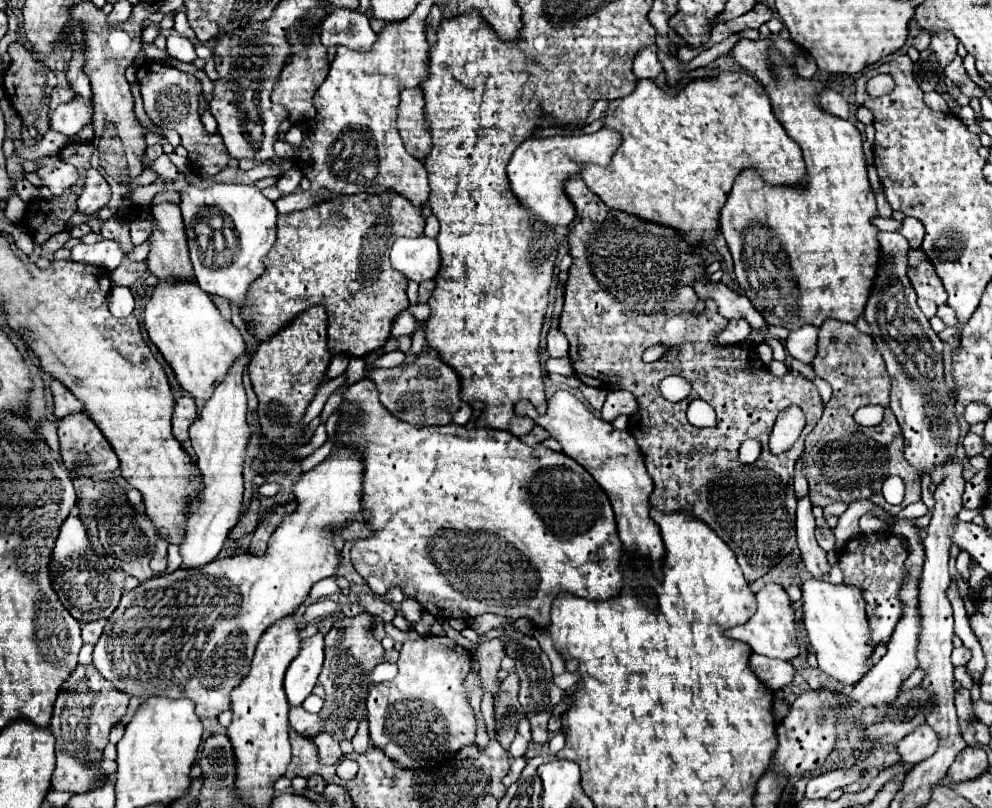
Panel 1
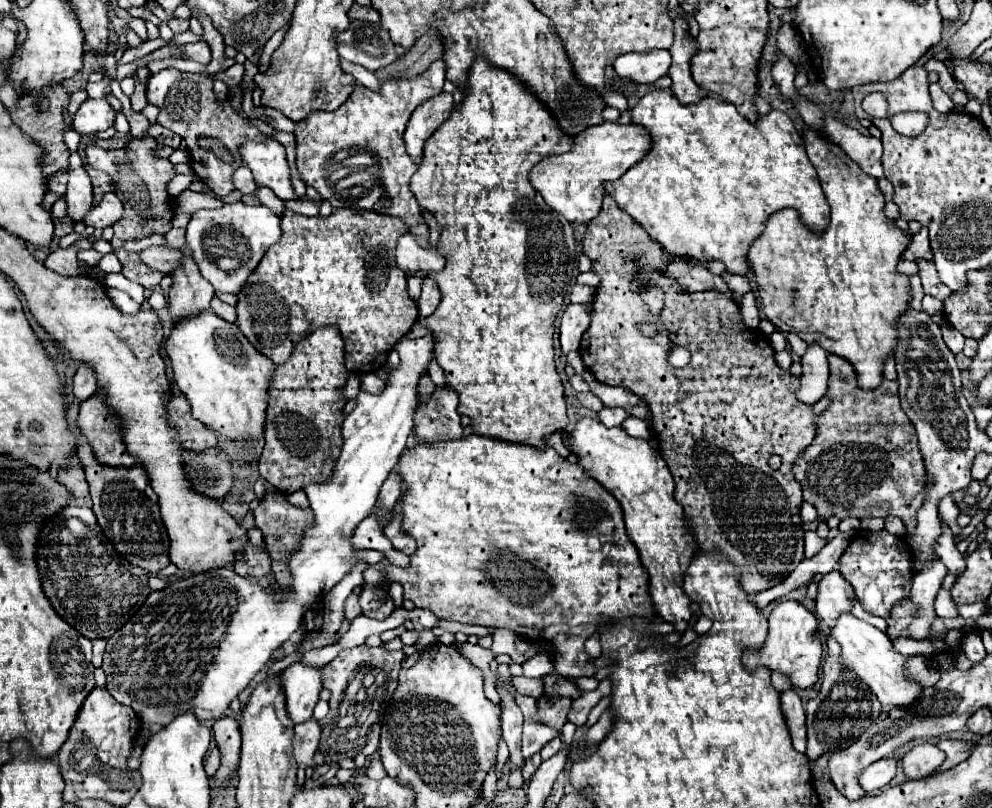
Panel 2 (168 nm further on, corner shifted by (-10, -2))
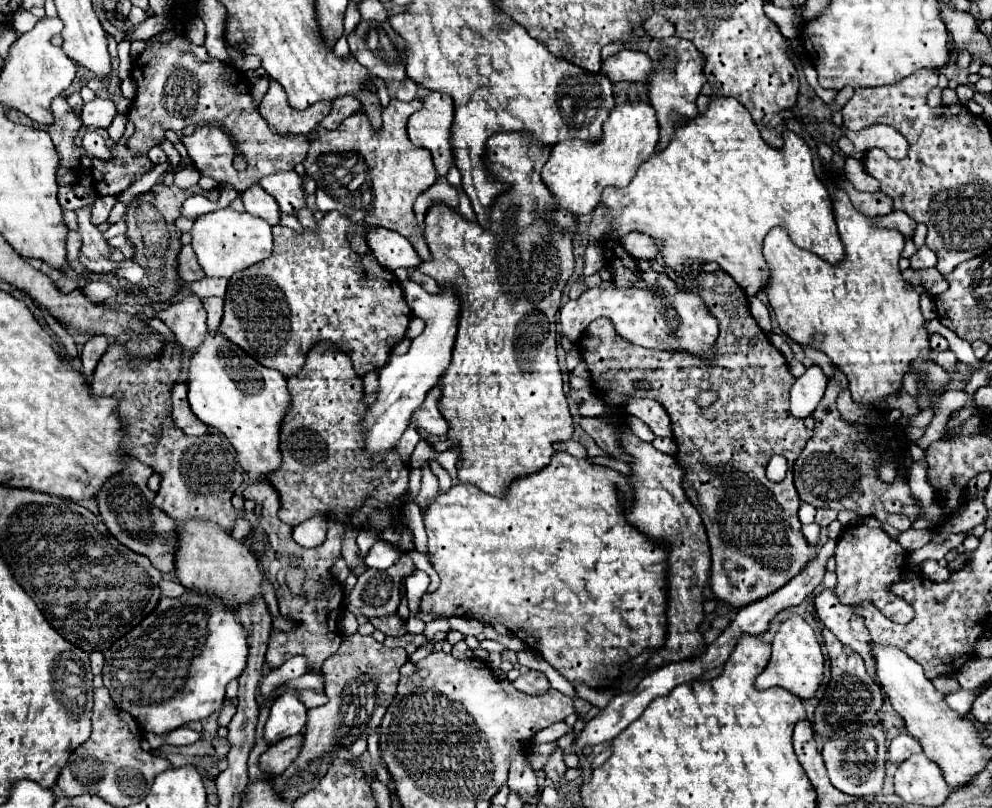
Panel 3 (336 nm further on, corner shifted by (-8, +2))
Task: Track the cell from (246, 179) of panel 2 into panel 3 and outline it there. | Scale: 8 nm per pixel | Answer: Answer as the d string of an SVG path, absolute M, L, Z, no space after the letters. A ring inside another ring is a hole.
M253 183L247 191L241 193L243 203L245 203L245 211L251 215L259 215L261 219L267 219L271 225L279 223L279 205L275 203L275 199L271 199L271 195L267 195L259 183Z

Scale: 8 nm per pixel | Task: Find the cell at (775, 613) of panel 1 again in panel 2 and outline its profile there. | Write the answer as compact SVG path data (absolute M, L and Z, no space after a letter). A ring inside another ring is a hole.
M785 601L777 605L769 617L769 635L761 651L745 651L743 663L747 671L755 671L757 667L765 667L769 671L781 671L789 675L789 681L795 689L809 689L817 683L819 663L821 663L823 647L817 635L817 619L797 601Z

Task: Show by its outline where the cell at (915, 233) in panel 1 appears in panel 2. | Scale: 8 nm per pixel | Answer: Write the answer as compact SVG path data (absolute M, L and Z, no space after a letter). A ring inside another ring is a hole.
M923 227L917 235L913 235L907 251L903 253L903 259L907 261L917 261L917 259L933 259L931 247L929 247L929 237L927 237L927 229Z

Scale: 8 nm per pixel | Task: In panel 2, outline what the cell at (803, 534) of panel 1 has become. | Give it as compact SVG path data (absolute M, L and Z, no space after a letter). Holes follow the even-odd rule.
M831 571L823 575L819 583L819 593L817 593L817 615L833 627L837 619L843 613L851 613L851 601L855 599L855 591L849 583L845 583L843 575L839 571Z

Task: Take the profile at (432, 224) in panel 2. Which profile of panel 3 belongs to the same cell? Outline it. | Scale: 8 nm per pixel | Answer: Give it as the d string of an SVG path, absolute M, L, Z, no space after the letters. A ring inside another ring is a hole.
M439 177L434 185L431 185L427 191L423 191L415 199L415 215L417 215L417 223L419 223L421 229L423 229L423 217L427 213L427 207L435 203L445 203L445 205L449 205L453 209L458 207L458 191L453 185L447 183L445 177Z

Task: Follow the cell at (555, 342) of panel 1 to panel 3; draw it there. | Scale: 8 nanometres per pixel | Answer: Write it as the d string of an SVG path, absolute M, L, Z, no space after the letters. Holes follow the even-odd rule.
M653 269L643 273L645 287L625 287L617 289L613 283L601 283L599 287L587 289L581 297L567 301L559 311L561 333L577 343L585 327L597 317L607 317L613 321L615 331L627 341L653 347L653 349L685 349L689 353L711 359L713 343L719 335L717 321L709 315L703 301L687 291L679 291L675 283Z

